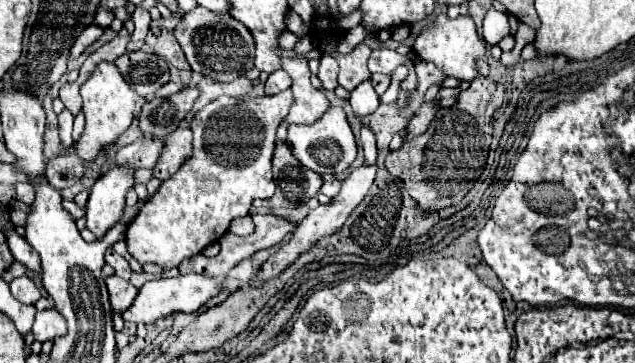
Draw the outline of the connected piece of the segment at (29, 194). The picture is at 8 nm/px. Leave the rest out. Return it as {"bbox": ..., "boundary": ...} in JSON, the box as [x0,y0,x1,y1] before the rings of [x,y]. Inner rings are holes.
{"bbox":[16,182,35,205],"boundary":[[[27,182],[16,184],[16,199],[24,204],[31,205],[35,199],[35,190]]]}

